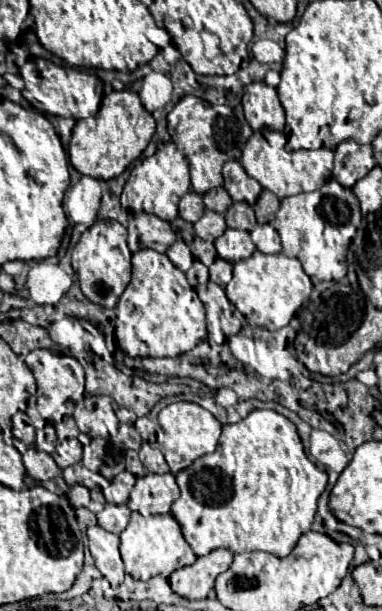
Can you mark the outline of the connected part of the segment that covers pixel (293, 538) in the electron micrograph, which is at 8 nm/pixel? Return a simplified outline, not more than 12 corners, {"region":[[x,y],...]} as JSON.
{"region":[[254,409],[178,471],[198,557],[286,557],[328,475]]}

